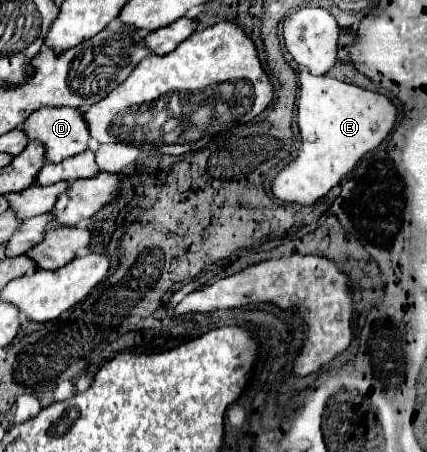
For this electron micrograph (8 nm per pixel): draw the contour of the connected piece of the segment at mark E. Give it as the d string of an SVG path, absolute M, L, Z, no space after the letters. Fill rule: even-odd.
M299 67L299 89L297 125L303 143L297 159L273 179L273 193L285 203L311 205L351 173L365 153L387 139L397 123L397 107L385 95L329 75L315 77L305 67Z

